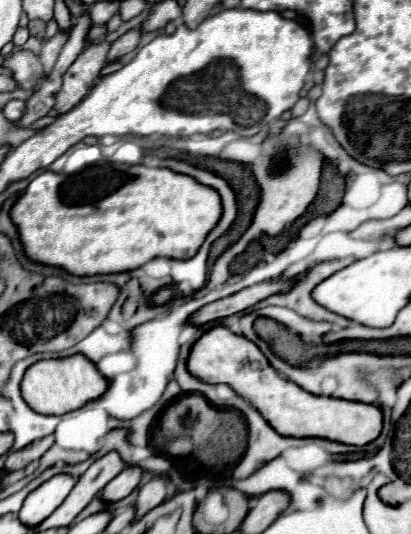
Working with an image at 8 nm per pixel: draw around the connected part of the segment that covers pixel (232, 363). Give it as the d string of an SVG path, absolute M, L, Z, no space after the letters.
M225 326L207 330L191 348L187 370L207 384L227 384L241 398L251 402L269 426L281 436L295 438L325 438L341 444L365 446L383 430L383 412L375 404L349 402L339 398L313 396L291 380L283 380L267 362L261 350L243 336L233 334Z

